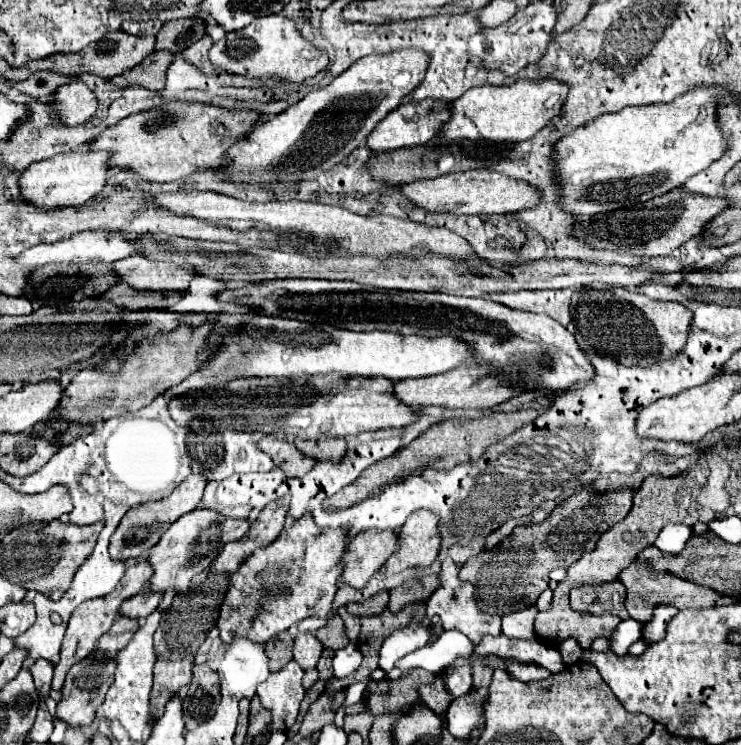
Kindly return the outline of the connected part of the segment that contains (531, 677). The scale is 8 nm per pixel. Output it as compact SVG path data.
M502 659L506 671L514 677L514 679L520 679L520 681L540 681L540 679L546 679L550 673L540 667L540 665L530 665L530 663L518 663L518 661L512 661L512 659Z

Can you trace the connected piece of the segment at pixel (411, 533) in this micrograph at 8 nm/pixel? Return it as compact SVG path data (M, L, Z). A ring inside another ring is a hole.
M416 511L398 533L398 549L380 569L384 575L402 573L410 567L428 567L440 551L438 517L430 511Z

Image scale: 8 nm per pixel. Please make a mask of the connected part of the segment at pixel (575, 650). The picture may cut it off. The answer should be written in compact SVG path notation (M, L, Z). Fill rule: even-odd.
M564 639L558 647L556 647L564 659L566 665L572 665L578 661L578 657L582 655L582 647L578 647L576 639Z

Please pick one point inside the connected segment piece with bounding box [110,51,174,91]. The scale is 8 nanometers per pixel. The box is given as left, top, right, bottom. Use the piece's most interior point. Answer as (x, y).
(150, 73)

